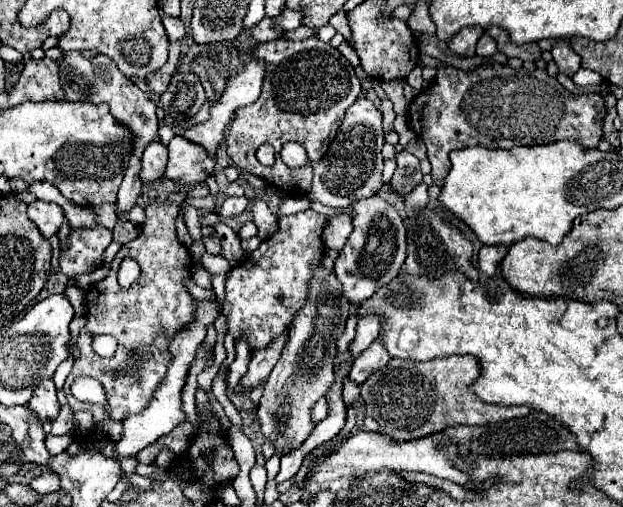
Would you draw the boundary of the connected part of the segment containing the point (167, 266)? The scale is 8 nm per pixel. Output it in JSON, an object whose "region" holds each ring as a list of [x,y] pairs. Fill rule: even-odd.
{"region":[[[151,201],[145,207],[145,223],[141,223],[139,237],[119,249],[119,253],[111,261],[109,275],[87,291],[87,323],[75,339],[79,359],[75,359],[73,363],[65,389],[71,389],[71,383],[79,375],[95,377],[105,387],[109,413],[97,405],[77,401],[69,391],[71,411],[89,411],[95,421],[95,435],[101,439],[107,437],[107,429],[103,427],[105,417],[123,421],[129,415],[139,415],[141,411],[145,411],[145,405],[149,405],[153,391],[157,391],[161,379],[165,379],[165,371],[169,367],[169,343],[179,331],[187,327],[187,323],[193,323],[195,319],[195,299],[185,287],[185,281],[191,277],[189,265],[193,265],[193,259],[187,247],[177,237],[177,215],[179,205],[175,201]],[[123,257],[133,257],[141,267],[139,281],[135,281],[129,289],[123,289],[117,283],[117,269]],[[97,335],[113,335],[117,339],[119,347],[111,359],[103,359],[93,351],[91,343]]]}

